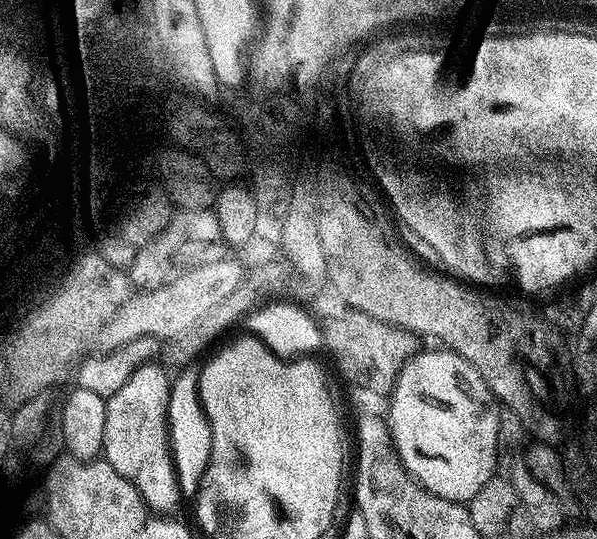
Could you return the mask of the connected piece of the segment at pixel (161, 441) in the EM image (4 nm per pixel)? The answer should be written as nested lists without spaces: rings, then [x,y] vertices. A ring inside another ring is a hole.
[[[151,363],[140,367],[132,374],[132,379],[116,391],[116,395],[106,398],[108,415],[104,422],[104,459],[128,483],[140,491],[147,505],[163,515],[173,514],[178,501],[183,500],[182,488],[178,486],[178,473],[174,470],[174,459],[170,448],[170,386],[171,374],[166,374]]]

